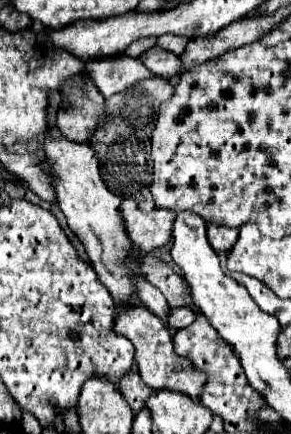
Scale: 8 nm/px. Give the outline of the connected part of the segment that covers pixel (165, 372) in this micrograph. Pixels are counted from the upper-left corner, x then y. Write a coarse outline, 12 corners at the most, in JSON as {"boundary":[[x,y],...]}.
{"boundary":[[117,307],[143,383],[199,399],[207,375],[147,307]]}

